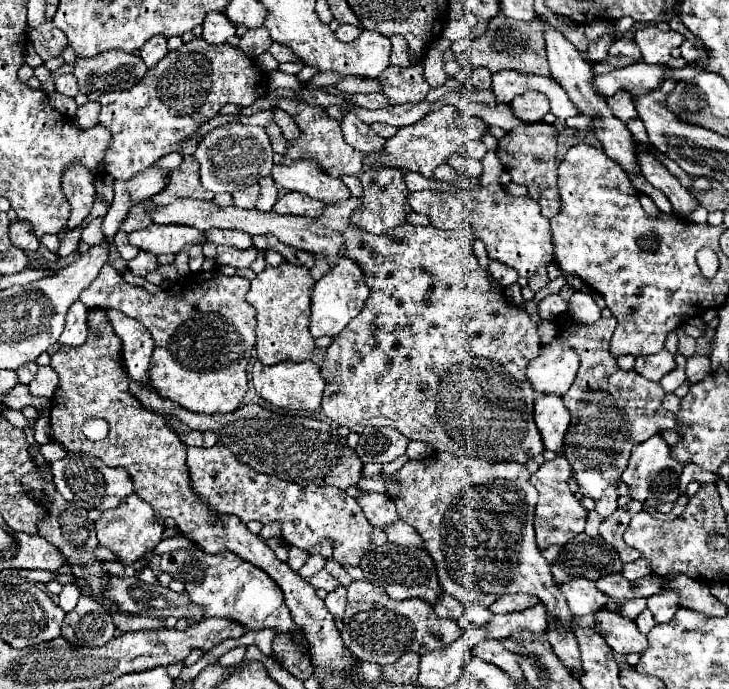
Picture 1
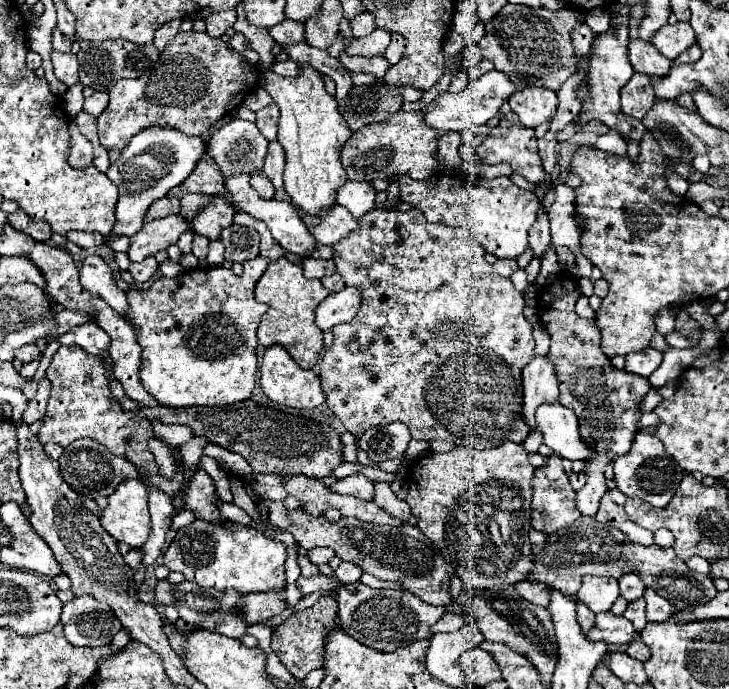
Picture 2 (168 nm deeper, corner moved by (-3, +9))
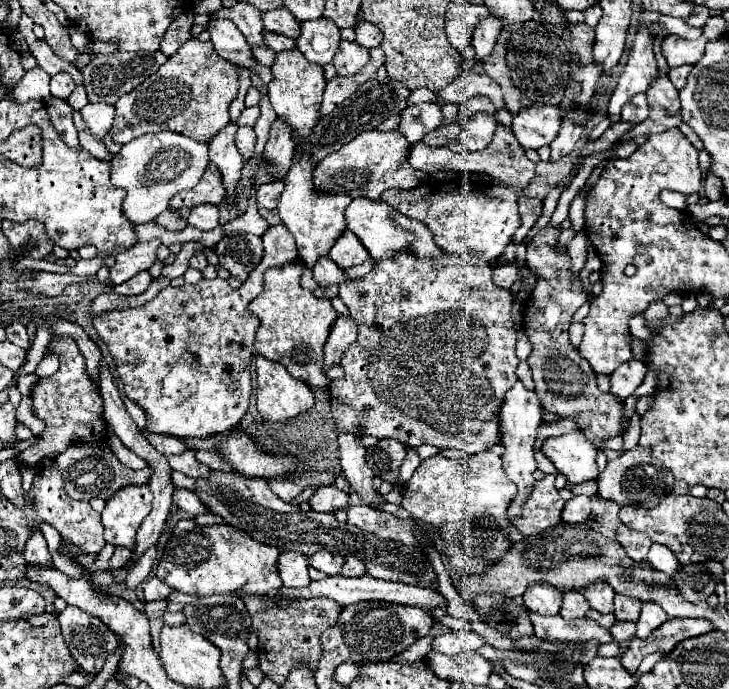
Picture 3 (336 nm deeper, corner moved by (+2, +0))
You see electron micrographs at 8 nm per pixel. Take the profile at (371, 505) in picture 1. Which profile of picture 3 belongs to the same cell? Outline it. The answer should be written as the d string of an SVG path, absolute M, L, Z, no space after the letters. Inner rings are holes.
M327 485L327 487L319 487L313 497L309 499L309 505L313 511L337 511L349 505L349 493L343 493L341 489L337 489L335 485Z

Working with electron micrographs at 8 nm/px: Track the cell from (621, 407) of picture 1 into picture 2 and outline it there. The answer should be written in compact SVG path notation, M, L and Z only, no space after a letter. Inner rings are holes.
M562 272L558 280L544 286L536 296L536 310L540 322L550 334L550 352L548 358L554 362L554 372L558 374L560 396L558 402L574 410L580 420L582 440L592 448L592 458L586 462L588 480L582 490L576 492L576 506L582 514L594 516L600 504L600 498L606 494L606 478L602 474L604 466L616 456L622 456L630 450L636 436L636 422L640 418L640 402L650 390L646 378L628 374L610 364L610 360L600 350L600 330L592 320L584 320L575 312L575 303L582 295L577 282L570 274Z

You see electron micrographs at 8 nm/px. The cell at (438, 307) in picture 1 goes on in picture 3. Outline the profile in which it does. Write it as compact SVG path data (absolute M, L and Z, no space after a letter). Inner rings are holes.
M405 249L393 257L383 257L383 259L375 261L375 267L365 277L349 279L339 285L339 297L349 307L349 313L357 321L357 327L359 327L357 341L341 357L341 367L343 367L345 375L341 379L331 381L327 387L331 415L335 421L335 429L339 433L373 435L377 439L393 437L409 447L419 447L419 445L427 443L437 449L463 449L469 455L489 451L493 445L499 445L499 441L501 441L499 411L505 401L505 393L517 381L515 369L517 369L519 357L515 355L515 327L511 321L513 295L511 295L511 291L501 289L491 281L491 269L493 267L489 263L479 261L473 255L461 257L457 253L443 253L433 259L419 259L409 249Z

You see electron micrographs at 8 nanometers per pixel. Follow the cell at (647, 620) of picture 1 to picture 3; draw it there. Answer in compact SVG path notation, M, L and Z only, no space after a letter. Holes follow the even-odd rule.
M617 621L609 631L615 637L615 641L625 643L635 637L635 623L633 621Z

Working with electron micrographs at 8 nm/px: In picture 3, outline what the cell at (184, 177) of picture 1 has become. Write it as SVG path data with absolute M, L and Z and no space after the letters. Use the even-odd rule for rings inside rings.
M213 163L207 165L201 181L189 189L189 191L179 191L173 199L171 199L171 209L181 209L181 207L195 207L201 203L211 203L211 205L219 205L221 199L225 195L223 183L221 183L221 173L217 171L217 167L213 167Z

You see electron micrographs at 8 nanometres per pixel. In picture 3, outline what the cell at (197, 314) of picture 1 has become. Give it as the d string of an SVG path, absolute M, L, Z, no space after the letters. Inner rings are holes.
M279 223L269 227L269 231L263 235L263 259L239 289L229 287L229 283L221 277L201 279L195 285L185 283L179 289L167 287L143 307L107 313L93 321L97 335L105 341L117 363L117 373L125 385L125 395L147 413L147 429L151 433L207 437L213 433L225 433L239 423L249 407L253 381L249 365L253 357L253 339L259 327L259 319L247 313L247 305L263 291L263 273L293 259L297 259L297 247L289 231L285 231L285 225Z

